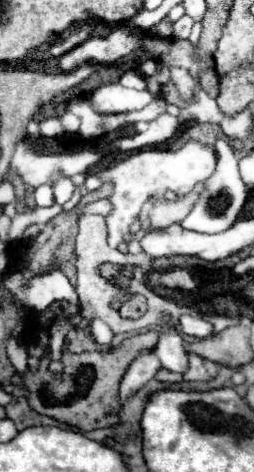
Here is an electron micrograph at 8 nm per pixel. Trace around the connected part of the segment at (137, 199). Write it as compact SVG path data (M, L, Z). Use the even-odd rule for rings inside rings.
M197 141L185 143L181 149L177 151L169 151L169 149L149 149L149 151L137 151L133 153L127 161L121 161L113 167L107 167L103 171L97 173L97 177L101 179L101 183L109 183L111 185L111 205L113 211L105 217L107 223L107 239L109 245L113 249L119 249L121 243L129 245L135 237L135 233L131 231L131 227L135 225L135 221L139 219L139 213L143 209L143 205L147 201L159 201L165 199L165 193L173 193L175 197L183 197L187 195L197 183L201 183L203 179L207 179L215 167L215 149L213 147L205 147ZM175 179L175 189L159 189L163 185L167 185L167 181Z

